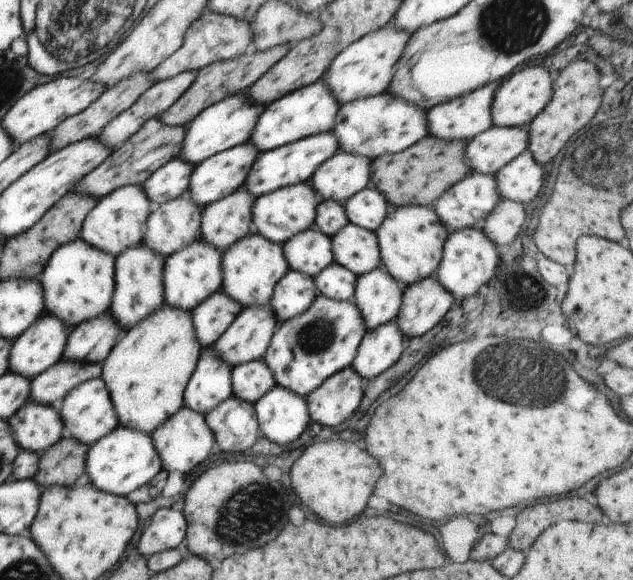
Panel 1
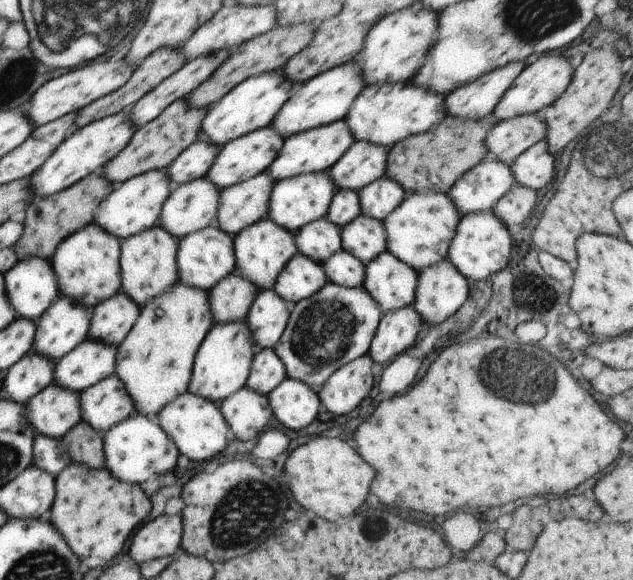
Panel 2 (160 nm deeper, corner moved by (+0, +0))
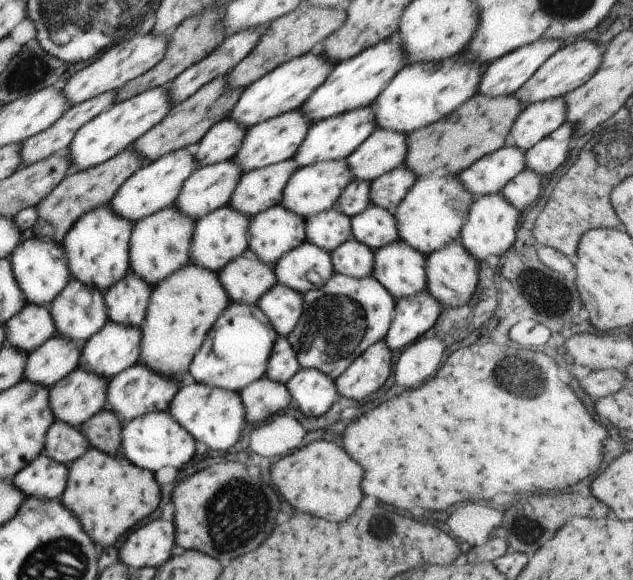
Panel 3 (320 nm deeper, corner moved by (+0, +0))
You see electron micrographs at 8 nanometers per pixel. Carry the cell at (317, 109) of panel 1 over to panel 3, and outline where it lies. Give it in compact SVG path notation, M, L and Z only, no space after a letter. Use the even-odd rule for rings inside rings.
M398 38L386 39L351 59L341 61L305 101L300 110L311 122L321 121L362 107L370 107L388 83L406 66L409 60Z

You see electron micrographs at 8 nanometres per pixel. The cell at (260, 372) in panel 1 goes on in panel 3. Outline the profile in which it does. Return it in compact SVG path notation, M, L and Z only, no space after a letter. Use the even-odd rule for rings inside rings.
M279 336L268 359L264 377L279 383L287 383L300 369L292 343L287 337Z

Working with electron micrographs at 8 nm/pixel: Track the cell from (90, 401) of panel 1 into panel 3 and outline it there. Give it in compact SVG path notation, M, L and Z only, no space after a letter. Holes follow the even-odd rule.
M137 362L109 380L106 407L108 410L114 411L125 425L137 416L168 410L172 399L181 389L180 384L182 384L182 375L167 377L158 371L153 371L149 366Z

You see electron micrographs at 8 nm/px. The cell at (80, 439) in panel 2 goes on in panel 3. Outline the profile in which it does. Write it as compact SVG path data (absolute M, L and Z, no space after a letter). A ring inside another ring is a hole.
M106 407L83 422L79 428L91 444L90 447L103 450L109 455L116 455L121 448L123 426L119 416Z

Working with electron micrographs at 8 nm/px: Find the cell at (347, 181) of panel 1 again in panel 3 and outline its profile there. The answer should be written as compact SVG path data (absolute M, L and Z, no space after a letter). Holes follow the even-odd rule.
M374 129L346 159L354 178L372 182L404 164L407 136L408 134L398 131Z

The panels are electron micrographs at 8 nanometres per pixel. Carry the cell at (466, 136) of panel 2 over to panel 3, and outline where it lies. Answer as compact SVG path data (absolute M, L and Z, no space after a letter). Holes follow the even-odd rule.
M476 93L472 100L464 102L460 108L456 108L448 116L408 134L407 155L405 156L404 166L413 170L418 178L446 172L453 175L460 174L479 158L508 144L508 136L512 125L523 110L524 104L521 103L521 100L516 95L489 97Z

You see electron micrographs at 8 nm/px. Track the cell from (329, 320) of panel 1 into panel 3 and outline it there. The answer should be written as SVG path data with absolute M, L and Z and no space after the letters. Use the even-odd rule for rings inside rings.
M334 272L320 289L303 294L303 313L287 336L302 369L320 369L335 381L367 348L387 335L395 315L395 298L374 276L354 278Z

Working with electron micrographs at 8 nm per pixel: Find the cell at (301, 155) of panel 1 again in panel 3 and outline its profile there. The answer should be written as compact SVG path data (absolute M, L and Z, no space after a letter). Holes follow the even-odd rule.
M372 107L351 110L321 121L312 122L304 142L293 156L298 166L305 167L318 161L347 159L377 128Z

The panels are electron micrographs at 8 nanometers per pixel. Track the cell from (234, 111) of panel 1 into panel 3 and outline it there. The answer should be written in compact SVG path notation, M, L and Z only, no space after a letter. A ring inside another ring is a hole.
M314 50L302 55L265 74L245 88L237 103L233 106L228 119L242 123L246 128L265 120L283 115L285 112L300 109L307 98L328 78L328 75L338 66L334 61Z

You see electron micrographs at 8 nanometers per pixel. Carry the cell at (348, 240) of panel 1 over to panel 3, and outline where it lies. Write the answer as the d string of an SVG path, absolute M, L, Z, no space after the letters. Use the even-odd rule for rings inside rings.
M374 204L368 205L360 214L351 218L351 231L354 239L359 243L367 244L374 251L399 238L395 215Z

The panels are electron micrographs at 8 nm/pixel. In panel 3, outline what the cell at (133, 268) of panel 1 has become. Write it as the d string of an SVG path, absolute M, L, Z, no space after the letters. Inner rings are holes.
M172 205L145 216L133 224L130 237L129 261L130 270L141 276L154 287L162 279L166 279L174 271L190 262L190 249L195 229L195 220L176 206Z

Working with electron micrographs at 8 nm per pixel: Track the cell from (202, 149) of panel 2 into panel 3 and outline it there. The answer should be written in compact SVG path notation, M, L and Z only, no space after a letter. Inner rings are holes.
M232 119L214 124L192 148L199 166L197 168L227 161L236 156L242 146L248 128Z

